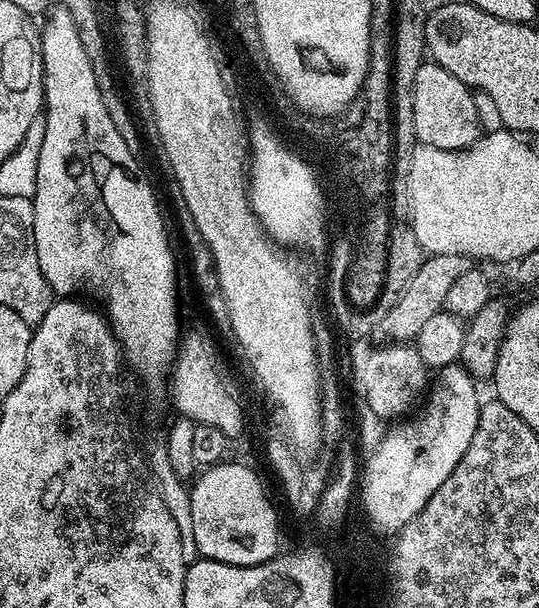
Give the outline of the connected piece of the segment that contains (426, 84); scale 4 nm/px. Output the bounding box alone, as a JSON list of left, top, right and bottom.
[412,59,482,149]

